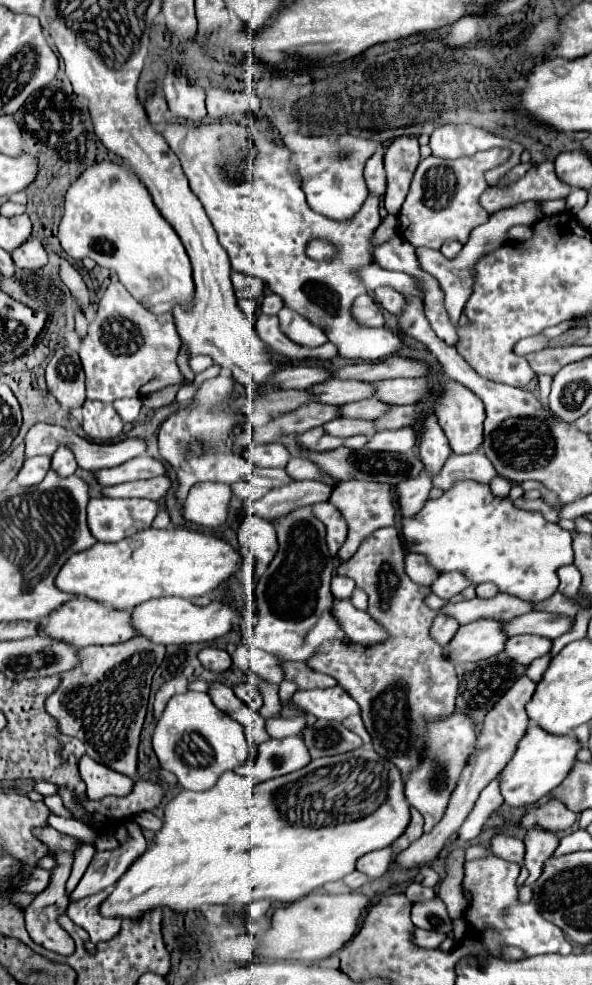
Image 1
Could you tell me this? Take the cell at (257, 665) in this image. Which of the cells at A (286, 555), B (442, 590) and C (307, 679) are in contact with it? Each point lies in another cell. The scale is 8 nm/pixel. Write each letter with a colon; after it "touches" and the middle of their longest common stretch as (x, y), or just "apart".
A: touches (267, 652)
B: apart
C: touches (282, 670)

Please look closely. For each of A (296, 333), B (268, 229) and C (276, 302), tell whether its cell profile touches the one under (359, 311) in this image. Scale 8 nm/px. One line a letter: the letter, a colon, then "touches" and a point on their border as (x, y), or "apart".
A: apart
B: touches (357, 320)
C: apart

